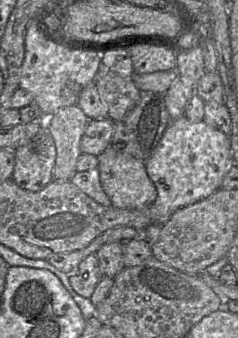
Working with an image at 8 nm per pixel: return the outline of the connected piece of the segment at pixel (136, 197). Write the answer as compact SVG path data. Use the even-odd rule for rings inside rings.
M110 145L98 156L98 161L100 182L113 207L139 210L149 208L154 203L157 190L147 174L145 161L136 159Z

